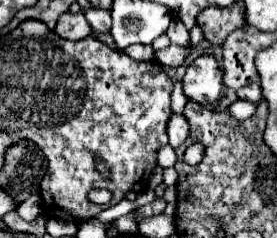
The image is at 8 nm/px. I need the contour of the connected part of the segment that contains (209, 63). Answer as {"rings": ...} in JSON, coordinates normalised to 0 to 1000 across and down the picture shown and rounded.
{"rings":[[[758,231],[700,248],[657,324],[657,382],[686,424],[722,441],[780,433],[801,382],[801,298],[780,248]]]}

